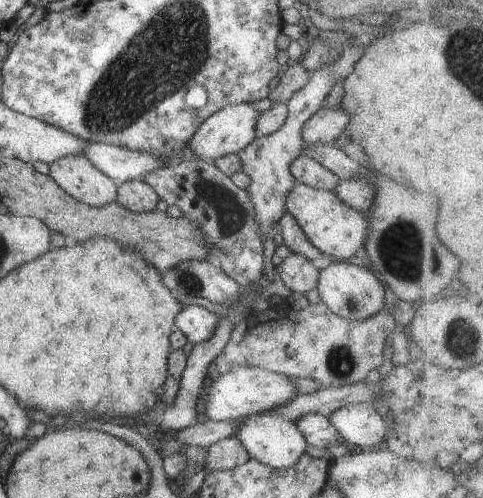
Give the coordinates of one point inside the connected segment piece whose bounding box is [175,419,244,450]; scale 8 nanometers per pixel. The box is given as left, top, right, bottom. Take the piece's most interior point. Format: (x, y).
(204, 434)

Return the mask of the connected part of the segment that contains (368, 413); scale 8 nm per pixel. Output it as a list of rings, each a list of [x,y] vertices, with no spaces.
[[[354,403],[330,413],[329,421],[338,430],[341,442],[355,450],[377,448],[388,432],[388,424],[372,404]]]

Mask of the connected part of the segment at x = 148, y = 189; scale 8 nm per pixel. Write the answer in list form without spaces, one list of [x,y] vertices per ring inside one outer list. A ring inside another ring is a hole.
[[[134,179],[118,186],[115,201],[127,209],[137,213],[147,213],[156,210],[159,196],[147,182]]]

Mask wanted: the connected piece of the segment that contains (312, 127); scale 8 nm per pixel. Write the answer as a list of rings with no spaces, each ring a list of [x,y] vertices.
[[[341,104],[336,107],[318,109],[301,128],[301,137],[308,145],[323,145],[345,140],[345,128],[350,115],[341,110]]]

